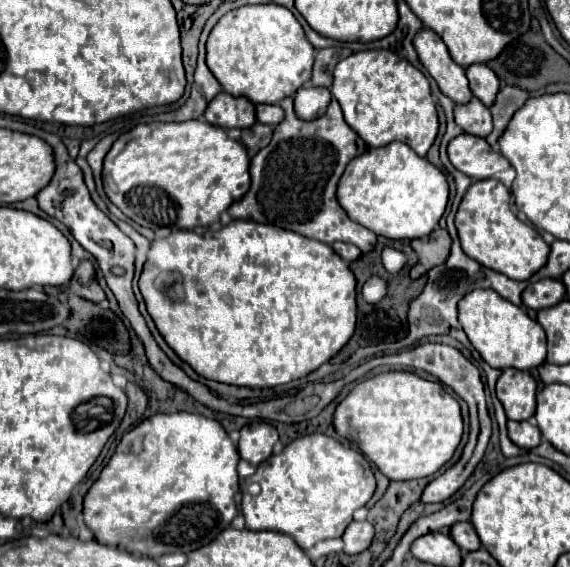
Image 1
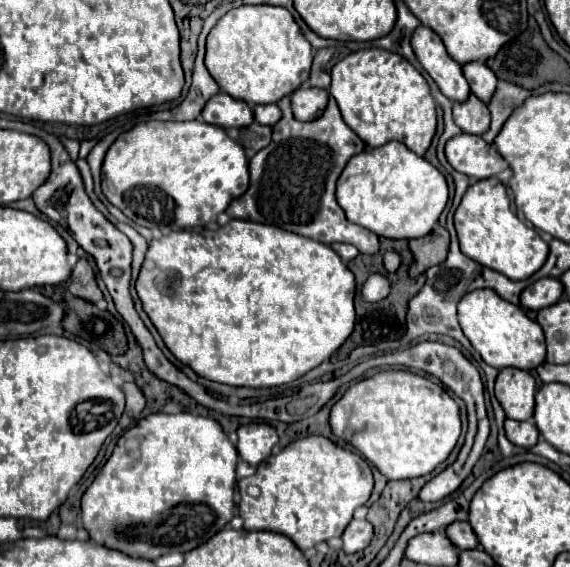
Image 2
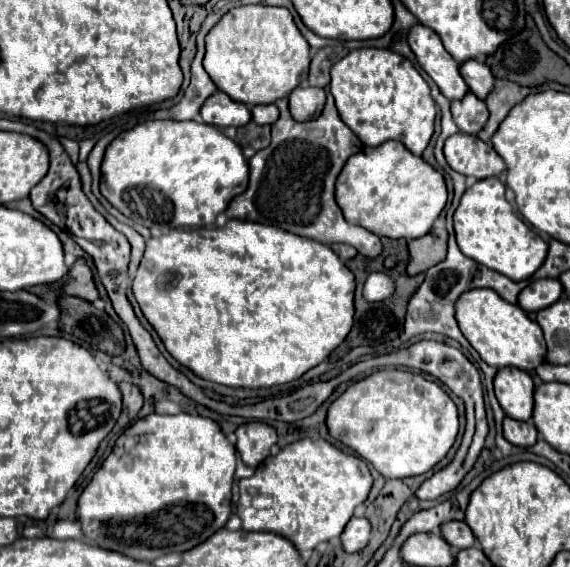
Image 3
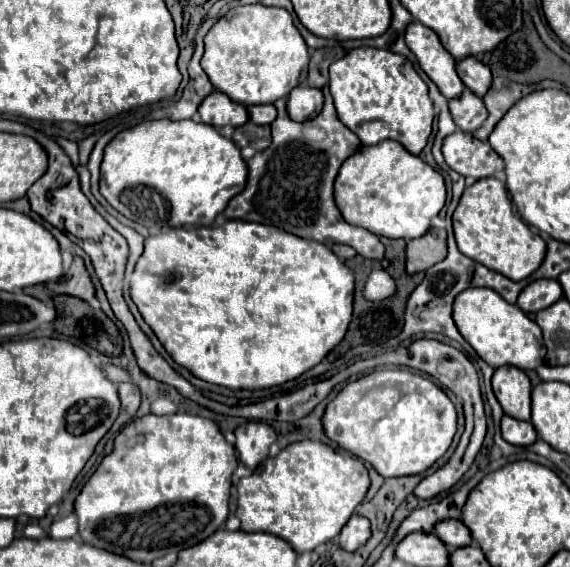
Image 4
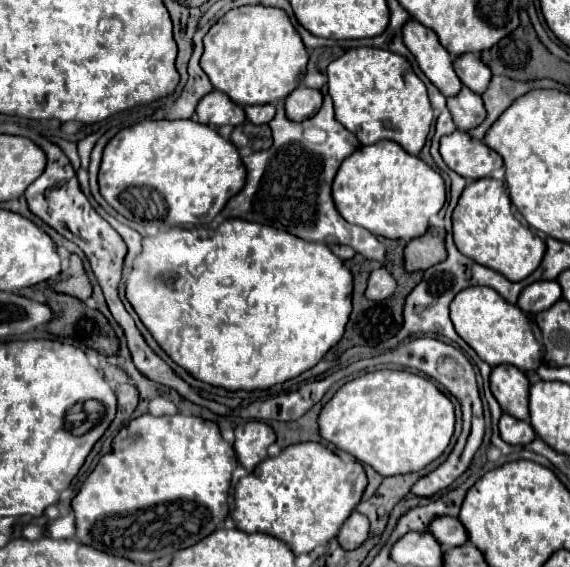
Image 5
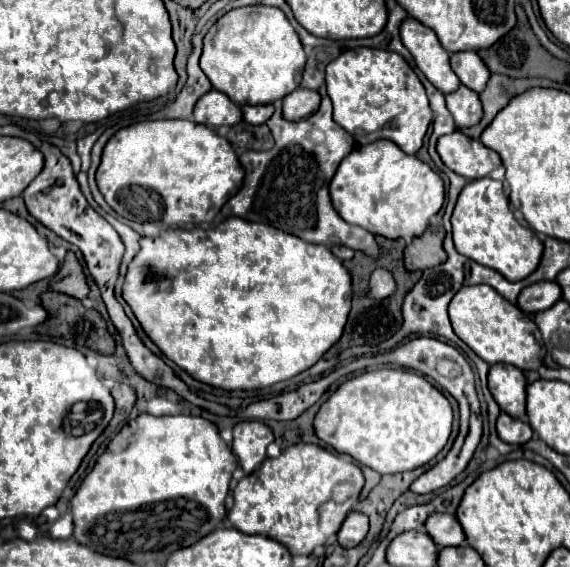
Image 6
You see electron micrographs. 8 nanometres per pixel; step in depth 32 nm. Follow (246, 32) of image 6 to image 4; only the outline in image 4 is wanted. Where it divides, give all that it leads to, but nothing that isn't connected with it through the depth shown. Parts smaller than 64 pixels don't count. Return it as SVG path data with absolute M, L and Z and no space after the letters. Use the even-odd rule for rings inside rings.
M262 4L254 6L236 6L226 16L222 16L204 38L206 50L202 56L202 68L212 80L214 88L228 94L234 102L252 106L252 104L274 104L280 98L286 98L306 76L308 68L308 48L302 40L298 28L292 22L292 16L284 8L268 8Z

